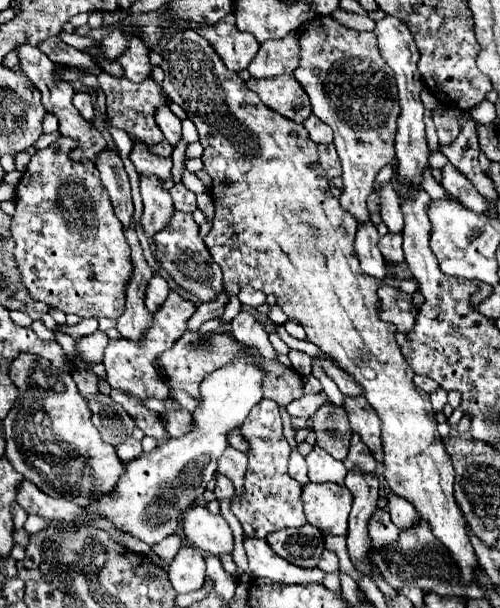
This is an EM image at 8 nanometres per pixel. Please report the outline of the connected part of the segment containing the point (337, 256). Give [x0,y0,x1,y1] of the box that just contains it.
[160,34,480,586]

